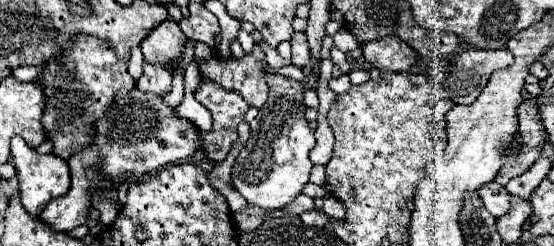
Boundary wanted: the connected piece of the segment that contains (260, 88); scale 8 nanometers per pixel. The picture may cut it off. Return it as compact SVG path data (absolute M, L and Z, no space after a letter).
M255 44L254 52L246 54L242 60L222 60L216 56L208 62L198 64L200 74L210 74L210 78L214 78L214 82L220 86L226 86L226 90L238 90L250 106L262 108L268 96L268 86L262 78L262 72L266 68L262 66L264 54L260 52L263 53L262 49Z

